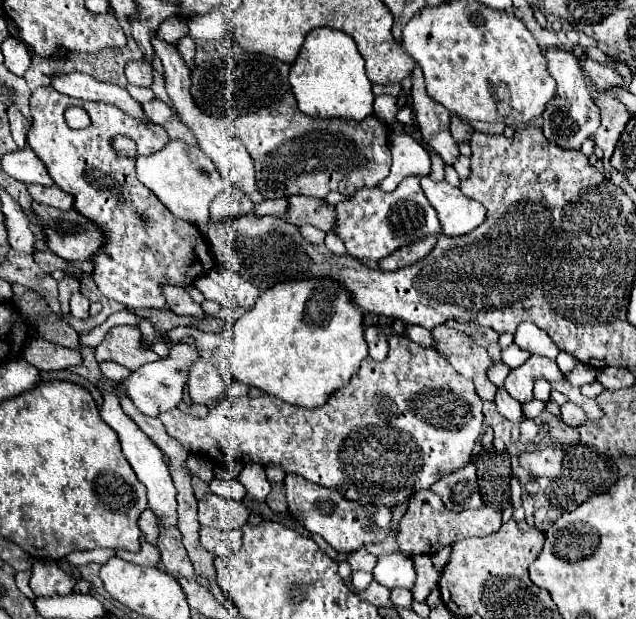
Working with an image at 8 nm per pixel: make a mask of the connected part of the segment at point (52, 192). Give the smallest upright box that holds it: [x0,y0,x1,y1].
[28,185,72,211]

